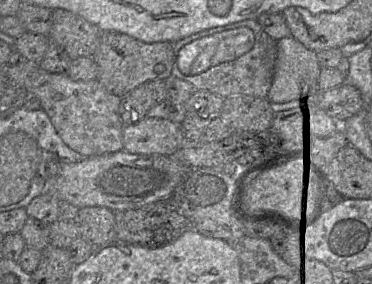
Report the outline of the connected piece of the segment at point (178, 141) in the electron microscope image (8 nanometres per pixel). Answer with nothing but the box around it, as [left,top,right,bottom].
[123,116,185,156]

